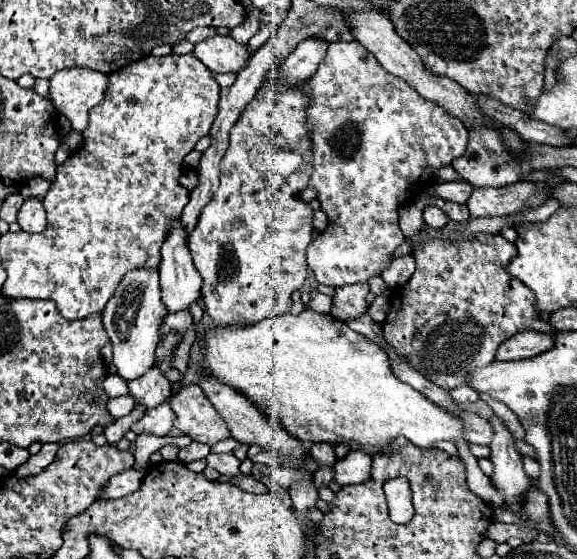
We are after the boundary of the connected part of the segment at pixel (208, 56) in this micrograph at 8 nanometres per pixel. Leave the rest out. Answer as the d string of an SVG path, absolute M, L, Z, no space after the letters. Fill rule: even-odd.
M216 35L196 43L192 55L212 73L238 73L242 67L246 67L252 51L248 51L248 45L238 43L232 37Z

